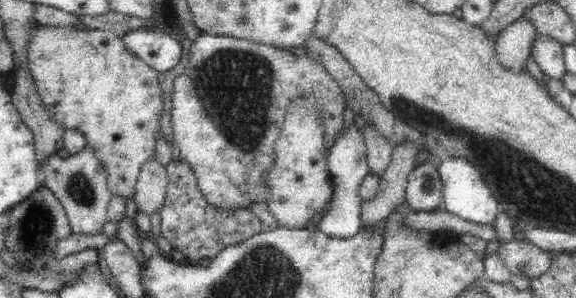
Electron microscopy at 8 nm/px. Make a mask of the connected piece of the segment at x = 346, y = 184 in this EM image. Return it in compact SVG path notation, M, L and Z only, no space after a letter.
M345 124L327 151L328 167L332 175L334 190L330 207L319 223L319 230L330 238L353 238L363 228L361 225L361 205L363 203L359 197L359 187L365 175L371 171L361 128L355 124Z

